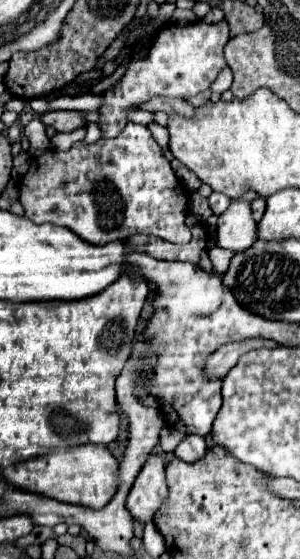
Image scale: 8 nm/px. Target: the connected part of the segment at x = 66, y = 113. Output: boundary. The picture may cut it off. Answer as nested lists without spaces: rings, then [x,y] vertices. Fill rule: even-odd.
[[[59,110],[59,112],[47,112],[39,116],[43,126],[51,126],[57,132],[73,132],[85,124],[83,116],[75,110]]]

